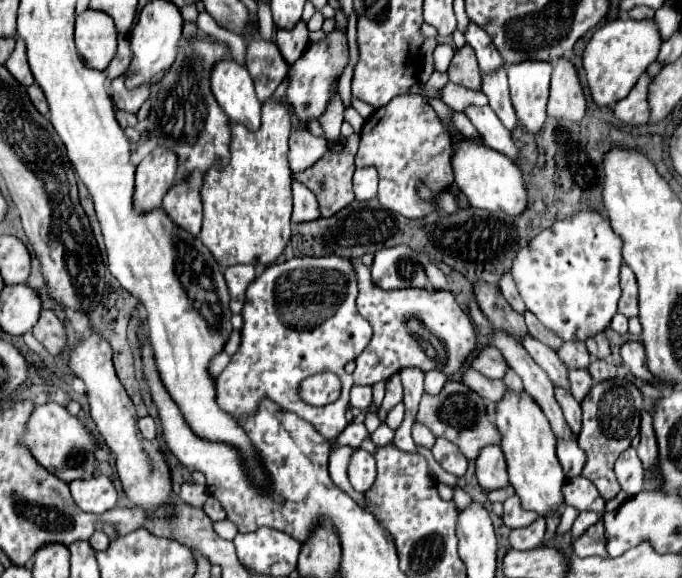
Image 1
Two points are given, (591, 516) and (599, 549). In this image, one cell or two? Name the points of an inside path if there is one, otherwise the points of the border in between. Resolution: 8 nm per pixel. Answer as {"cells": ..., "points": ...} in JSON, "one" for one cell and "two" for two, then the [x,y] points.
{"cells":"two","points":[[573,538],[580,537],[582,535],[582,532],[585,532],[589,527],[591,527],[591,525],[597,524],[599,522],[599,518],[601,517]]}

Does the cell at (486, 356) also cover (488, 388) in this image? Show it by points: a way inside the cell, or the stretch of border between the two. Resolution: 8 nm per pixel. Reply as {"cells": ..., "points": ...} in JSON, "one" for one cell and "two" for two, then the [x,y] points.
{"cells":"two","points":[[468,364],[471,367],[473,367],[475,371],[482,373],[485,377],[488,377],[489,379],[503,380]]}

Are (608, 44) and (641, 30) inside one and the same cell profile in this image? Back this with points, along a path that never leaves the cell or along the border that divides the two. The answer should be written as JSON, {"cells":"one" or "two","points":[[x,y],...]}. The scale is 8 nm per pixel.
{"cells":"one","points":[[617,45]]}

